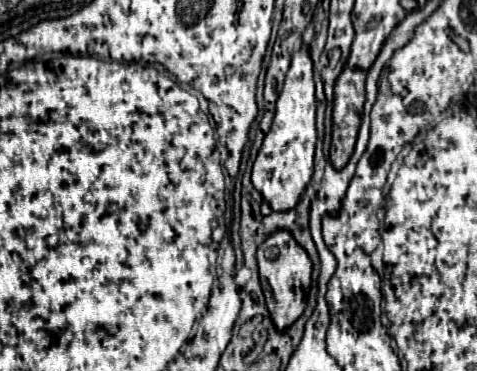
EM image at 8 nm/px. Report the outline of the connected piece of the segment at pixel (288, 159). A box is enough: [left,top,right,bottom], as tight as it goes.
[253,48,315,210]

